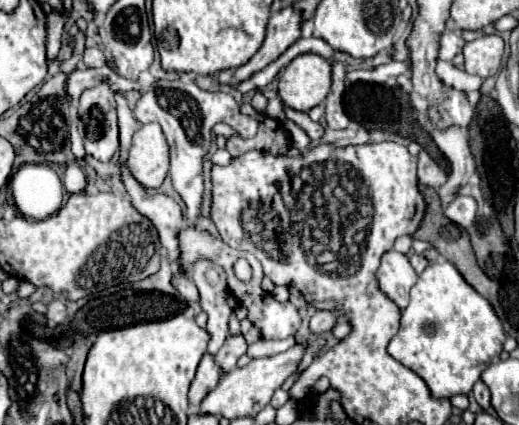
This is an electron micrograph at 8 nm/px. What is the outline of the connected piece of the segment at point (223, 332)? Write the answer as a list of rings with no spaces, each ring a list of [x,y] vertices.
[[[196,261],[192,267],[192,281],[200,291],[200,305],[208,313],[206,331],[212,337],[208,343],[208,353],[216,355],[230,335],[228,321],[232,315],[232,307],[226,303],[226,275],[212,261]]]

